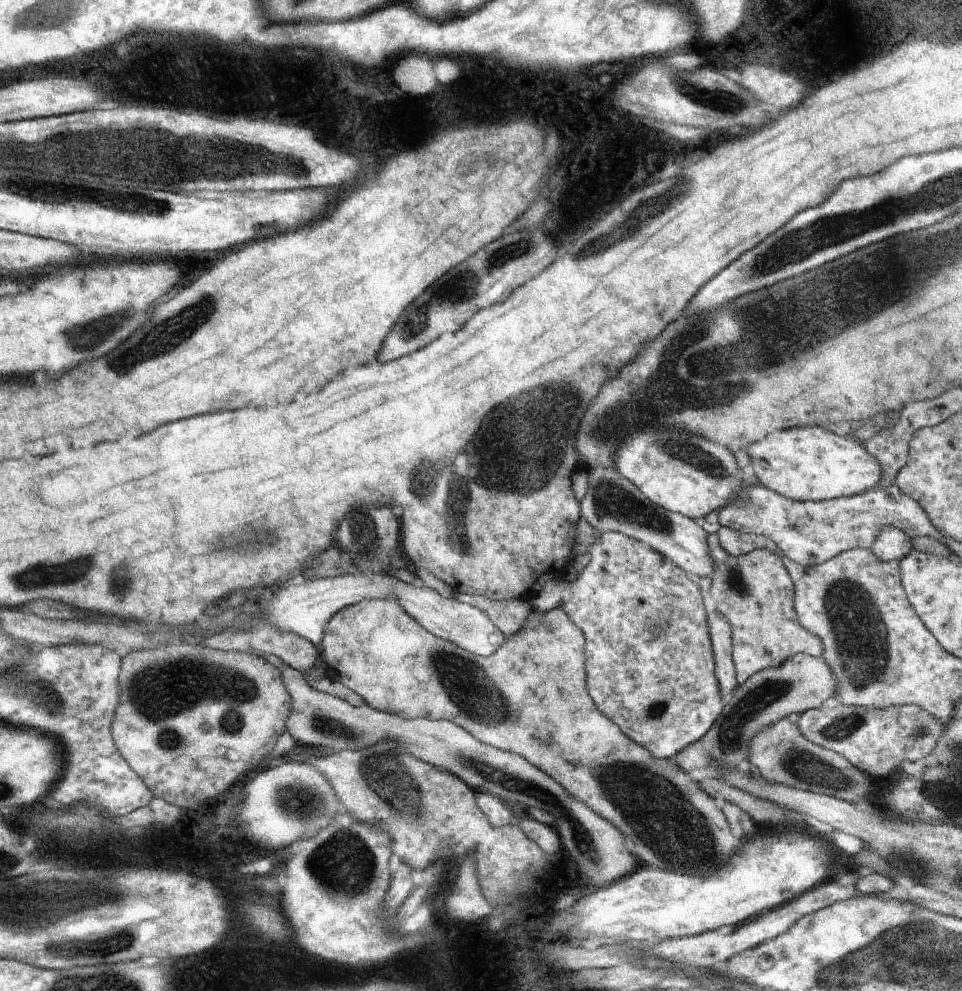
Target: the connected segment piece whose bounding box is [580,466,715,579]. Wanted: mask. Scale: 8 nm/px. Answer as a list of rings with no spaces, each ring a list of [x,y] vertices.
[[[597,466],[588,470],[587,475],[589,487],[580,502],[581,516],[594,530],[614,531],[639,540],[669,558],[692,578],[711,578],[715,564],[707,545],[708,533],[702,529],[700,521],[654,504],[616,468]]]

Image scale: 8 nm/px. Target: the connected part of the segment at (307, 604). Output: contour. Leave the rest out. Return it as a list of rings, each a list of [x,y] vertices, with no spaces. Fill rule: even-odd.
[[[359,572],[313,581],[298,578],[266,592],[267,606],[263,617],[285,631],[303,636],[321,653],[326,623],[344,606],[356,605],[366,599],[394,599],[424,630],[447,640],[476,656],[489,657],[504,642],[504,636],[492,624],[487,614],[468,603],[444,598],[435,590],[420,583],[404,583],[387,574],[363,575]]]

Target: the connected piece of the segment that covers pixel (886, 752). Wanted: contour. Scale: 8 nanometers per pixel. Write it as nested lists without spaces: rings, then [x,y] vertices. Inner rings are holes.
[[[842,703],[807,710],[795,722],[798,730],[814,744],[844,756],[856,770],[869,776],[889,778],[900,762],[916,762],[933,752],[943,724],[916,705],[887,706],[881,709]]]

